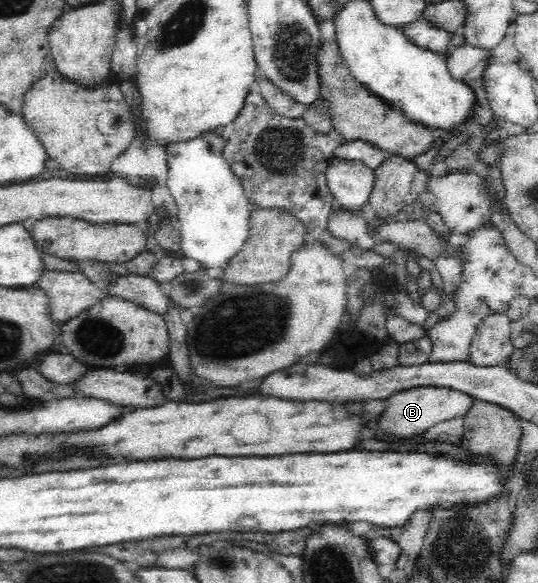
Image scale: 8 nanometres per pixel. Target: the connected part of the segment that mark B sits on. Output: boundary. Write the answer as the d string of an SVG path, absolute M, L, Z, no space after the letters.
M415 387L409 390L397 392L388 397L387 408L377 416L377 428L379 432L397 436L397 438L411 438L417 434L423 434L425 430L431 430L439 422L452 420L455 417L463 417L473 405L474 399L451 388Z

